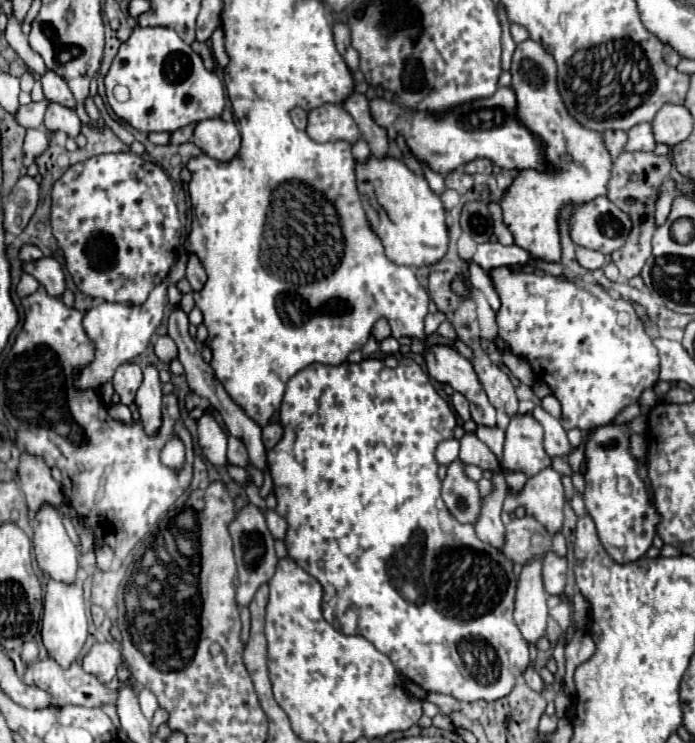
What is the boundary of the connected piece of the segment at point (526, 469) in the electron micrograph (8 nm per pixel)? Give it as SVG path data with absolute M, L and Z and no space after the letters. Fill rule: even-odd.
M513 415L505 431L501 469L521 471L527 477L549 467L551 459L543 449L543 429L531 415Z

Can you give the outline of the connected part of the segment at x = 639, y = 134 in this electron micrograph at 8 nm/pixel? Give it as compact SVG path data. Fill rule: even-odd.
M651 123L635 125L633 129L627 131L627 135L629 135L629 139L627 139L625 151L653 151L655 149Z

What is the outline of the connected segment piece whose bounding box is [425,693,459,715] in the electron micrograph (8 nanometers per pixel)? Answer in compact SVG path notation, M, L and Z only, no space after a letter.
M427 693L425 699L431 701L431 703L435 703L441 709L443 715L447 715L447 713L451 713L451 711L455 711L459 707L457 705L457 699L449 697L449 695L443 695L443 693Z

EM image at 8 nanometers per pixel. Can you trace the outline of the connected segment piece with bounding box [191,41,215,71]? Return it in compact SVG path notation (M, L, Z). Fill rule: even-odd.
M193 41L191 49L203 59L203 63L205 63L207 69L211 69L211 71L215 69L215 61L213 61L213 57L211 57L211 49L209 49L207 43L203 43L203 41Z

